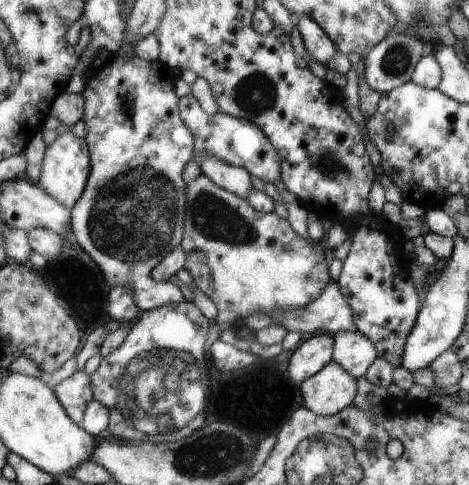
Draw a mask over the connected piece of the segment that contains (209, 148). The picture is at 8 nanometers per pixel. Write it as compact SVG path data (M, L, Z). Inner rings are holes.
M191 93L180 98L177 108L182 123L185 123L193 135L193 159L197 165L205 156L212 156L225 161L228 165L245 169L250 175L261 179L264 184L274 184L281 179L280 153L257 125L218 111L208 115L202 111L200 104Z

